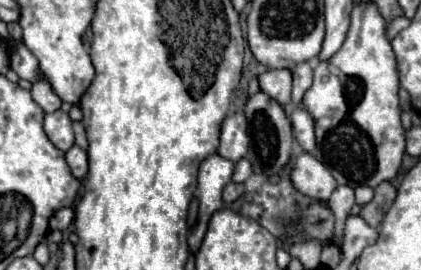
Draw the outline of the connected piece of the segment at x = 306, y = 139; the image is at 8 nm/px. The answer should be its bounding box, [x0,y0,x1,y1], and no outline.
[291,108,315,152]

